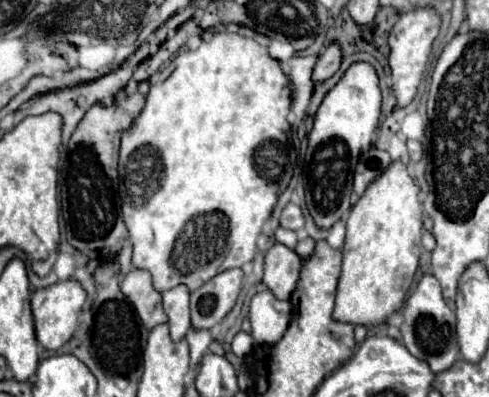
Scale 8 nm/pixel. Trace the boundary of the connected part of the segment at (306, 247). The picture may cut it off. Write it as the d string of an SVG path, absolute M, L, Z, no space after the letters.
M307 237L307 239L303 239L303 241L299 241L299 243L297 243L297 247L295 247L295 253L299 255L299 259L301 259L301 261L307 261L307 259L311 257L311 253L313 253L313 251L315 251L315 241L313 241L313 239L309 239L309 237Z

